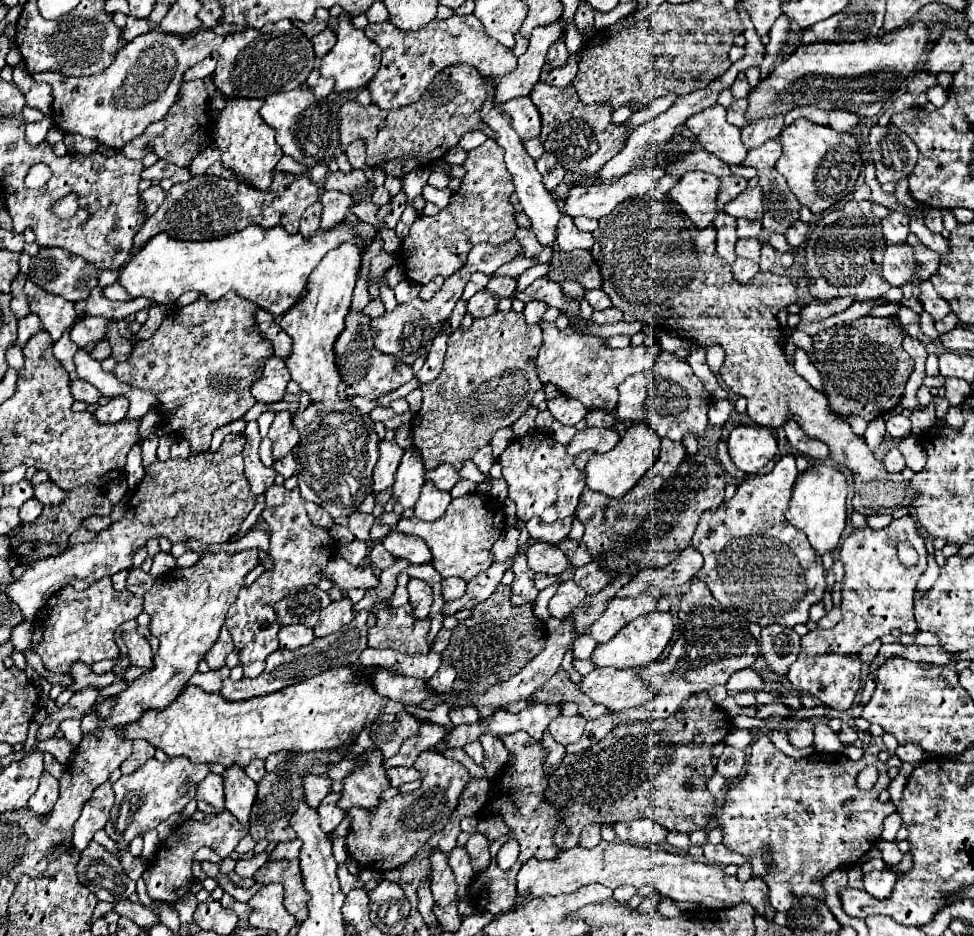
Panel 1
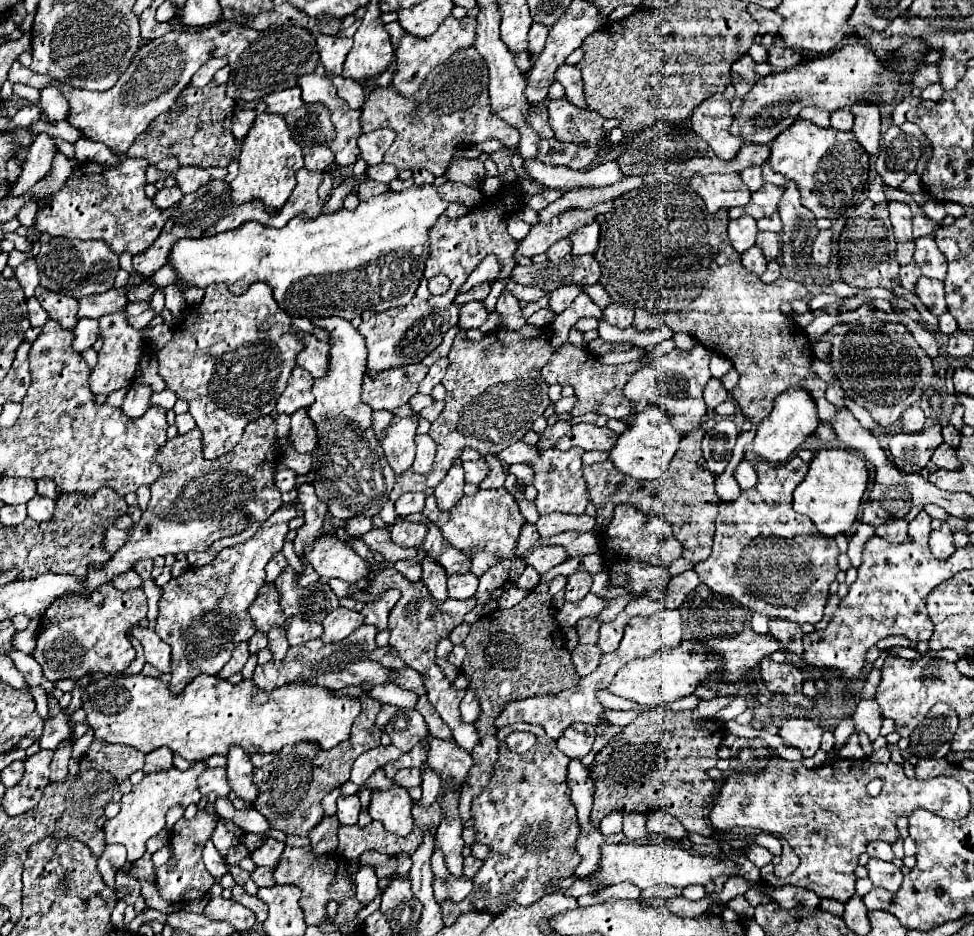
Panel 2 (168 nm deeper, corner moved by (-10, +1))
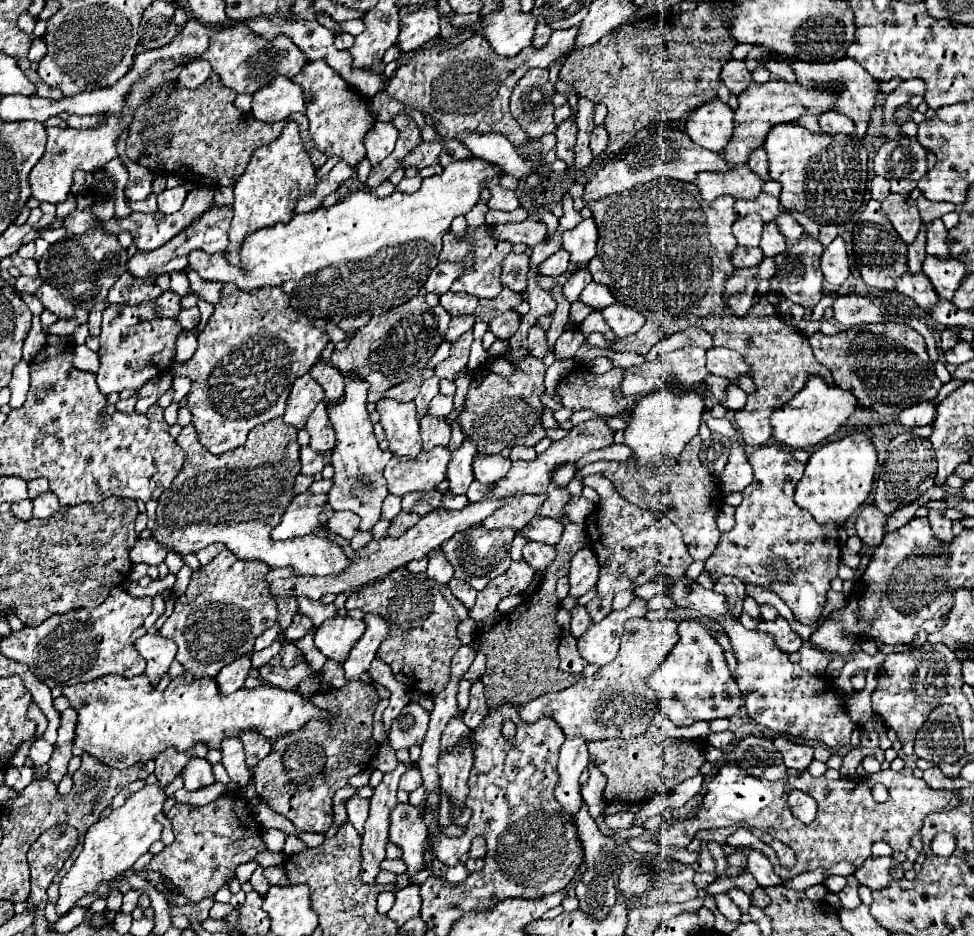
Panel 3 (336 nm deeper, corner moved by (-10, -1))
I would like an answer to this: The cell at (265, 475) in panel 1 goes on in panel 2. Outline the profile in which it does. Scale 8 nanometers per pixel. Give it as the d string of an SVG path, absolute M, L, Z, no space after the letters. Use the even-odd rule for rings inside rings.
M277 467L275 469L275 485L279 487L279 491L291 491L293 487L295 487L295 471L291 471L291 469L287 469L287 467Z

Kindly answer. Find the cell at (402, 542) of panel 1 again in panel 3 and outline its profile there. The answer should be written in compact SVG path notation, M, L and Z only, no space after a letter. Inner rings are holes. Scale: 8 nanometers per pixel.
M401 511L397 517L391 519L391 525L389 525L389 537L401 537L409 527L417 525L419 523L419 515L415 513L407 513L407 511Z

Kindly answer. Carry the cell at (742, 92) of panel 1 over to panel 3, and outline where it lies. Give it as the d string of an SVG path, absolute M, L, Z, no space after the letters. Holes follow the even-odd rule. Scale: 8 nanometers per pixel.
M727 61L727 65L721 69L721 81L733 95L743 93L743 89L747 89L751 83L751 73L747 71L745 61Z

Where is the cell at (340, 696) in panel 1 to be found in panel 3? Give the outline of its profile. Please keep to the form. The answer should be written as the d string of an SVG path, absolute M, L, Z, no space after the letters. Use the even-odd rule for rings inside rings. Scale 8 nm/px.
M191 673L171 679L165 691L155 689L145 675L133 679L105 675L89 683L65 687L63 695L77 711L75 745L113 769L129 769L139 761L155 759L167 747L187 751L203 741L209 749L219 749L225 737L237 737L247 729L259 731L275 741L289 731L301 729L313 717L329 719L325 711L295 691L261 685L255 689L239 689L223 697L215 679L195 679Z

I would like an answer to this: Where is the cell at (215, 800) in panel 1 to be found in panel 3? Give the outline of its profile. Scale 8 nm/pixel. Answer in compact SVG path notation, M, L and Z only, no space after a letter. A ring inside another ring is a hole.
M191 757L191 761L183 769L183 783L187 791L197 791L207 785L213 785L215 777L211 771L211 763L207 759Z

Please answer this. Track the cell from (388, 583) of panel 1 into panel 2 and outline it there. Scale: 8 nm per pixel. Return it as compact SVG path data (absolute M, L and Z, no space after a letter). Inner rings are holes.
M387 589L381 593L379 599L375 599L373 603L367 603L361 613L365 615L365 623L375 625L377 629L385 629L387 627L387 617L389 611L393 609L393 605L399 601L399 589Z

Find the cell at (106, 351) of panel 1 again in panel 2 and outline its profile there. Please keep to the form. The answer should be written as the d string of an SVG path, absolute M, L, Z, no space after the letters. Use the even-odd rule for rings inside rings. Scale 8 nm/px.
M117 311L111 315L105 315L99 319L101 325L101 337L103 337L103 347L99 351L99 363L97 367L91 371L89 377L89 387L93 393L101 393L101 395L109 395L117 389L129 387L135 375L135 369L139 365L141 355L145 353L143 349L147 349L145 339L141 337L139 329L133 329L127 321L125 321L125 313Z

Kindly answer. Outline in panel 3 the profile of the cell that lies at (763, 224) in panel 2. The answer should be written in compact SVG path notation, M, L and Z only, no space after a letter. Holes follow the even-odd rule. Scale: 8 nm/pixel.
M781 213L777 217L777 225L779 225L779 231L789 239L789 243L799 241L803 237L803 233L805 233L805 229L789 213Z

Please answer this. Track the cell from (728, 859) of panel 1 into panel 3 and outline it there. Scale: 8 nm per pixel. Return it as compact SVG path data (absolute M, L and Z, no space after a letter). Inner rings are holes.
M751 849L751 851L741 851L741 853L745 853L745 855L749 857L747 869L749 869L749 873L757 879L757 883L759 883L761 887L783 885L783 879L773 871L771 861L769 861L763 853L759 853L759 851L755 851L755 849Z

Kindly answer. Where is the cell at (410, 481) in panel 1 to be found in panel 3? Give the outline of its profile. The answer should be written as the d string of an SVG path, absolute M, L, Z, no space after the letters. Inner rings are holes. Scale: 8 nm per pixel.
M425 415L421 419L421 437L423 437L423 449L433 449L437 445L449 443L451 427L443 417Z

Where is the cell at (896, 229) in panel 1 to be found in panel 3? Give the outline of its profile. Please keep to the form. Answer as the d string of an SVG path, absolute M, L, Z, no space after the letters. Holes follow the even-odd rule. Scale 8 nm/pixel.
M941 219L927 225L927 253L937 257L953 257L947 245L947 229Z

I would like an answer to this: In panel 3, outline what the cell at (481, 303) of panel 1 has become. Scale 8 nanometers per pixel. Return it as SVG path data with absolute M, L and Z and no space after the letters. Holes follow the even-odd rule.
M459 315L459 317L453 317L451 323L449 323L449 329L447 329L447 333L445 333L445 341L455 343L465 331L473 329L473 323L475 323L475 317L473 317L473 315Z

